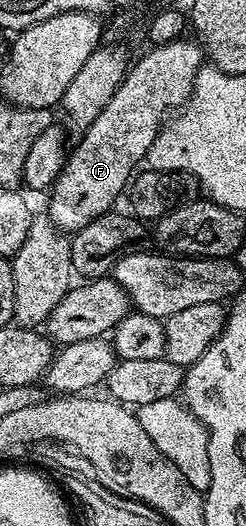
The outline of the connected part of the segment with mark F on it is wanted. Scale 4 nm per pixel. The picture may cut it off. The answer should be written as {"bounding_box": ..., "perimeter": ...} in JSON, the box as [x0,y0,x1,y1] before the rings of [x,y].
{"bounding_box":[45,40,205,229],"perimeter":[[[187,40],[148,48],[148,53],[128,68],[113,99],[105,103],[105,111],[93,119],[88,129],[82,130],[83,138],[68,152],[63,169],[49,190],[51,202],[45,213],[58,229],[80,229],[116,208],[115,200],[124,196],[136,172],[135,164],[146,158],[147,149],[163,128],[165,118],[191,98],[191,88],[197,71],[205,63],[205,54],[202,45]]]}

